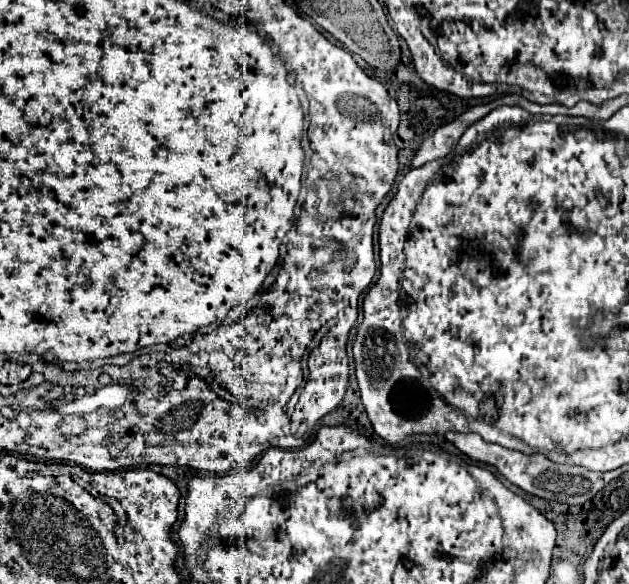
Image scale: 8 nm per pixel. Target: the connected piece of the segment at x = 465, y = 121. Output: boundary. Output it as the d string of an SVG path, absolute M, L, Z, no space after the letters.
M507 94L507 96L501 96L501 98L495 98L487 104L479 104L479 106L473 106L469 108L467 112L463 112L459 118L455 118L453 122L449 124L443 124L441 128L435 130L435 134L431 138L427 138L421 148L417 150L415 158L413 158L413 166L423 166L425 162L431 162L431 160L437 160L437 158L445 158L459 142L459 138L463 136L463 132L477 120L481 120L483 116L487 116L493 108L497 106L503 106L503 104L511 104L511 106L521 106L533 114L537 114L539 110L539 104L533 104L529 102L527 98L523 96L517 96L517 94Z

